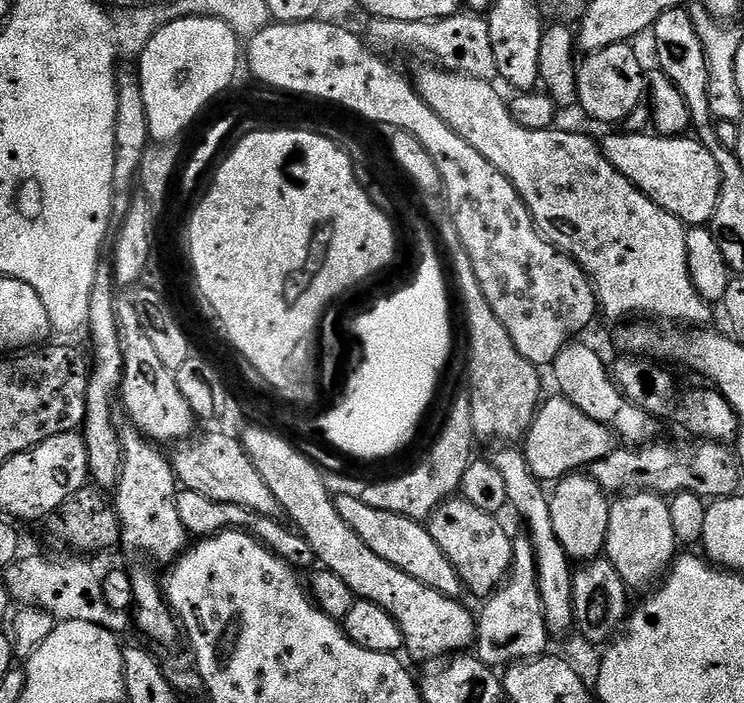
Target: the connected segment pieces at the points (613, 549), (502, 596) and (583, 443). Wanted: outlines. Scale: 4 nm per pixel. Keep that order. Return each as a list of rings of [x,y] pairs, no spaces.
[[[637,491],[613,499],[603,555],[612,563],[614,570],[622,574],[629,589],[651,589],[669,571],[678,555],[674,525],[670,523],[668,500],[655,492]]]
[[[517,535],[512,541],[512,563],[508,575],[499,588],[483,601],[484,609],[478,612],[476,622],[475,655],[486,666],[497,670],[520,661],[535,660],[549,651],[550,633],[546,626],[542,598],[538,590],[538,574],[532,543],[527,535]]]
[[[559,394],[553,396],[553,400],[545,399],[537,408],[536,417],[522,440],[526,462],[532,473],[542,482],[559,482],[565,476],[591,469],[594,462],[606,458],[618,447],[618,440],[612,429],[582,414],[582,410],[574,406],[574,402],[565,400]]]

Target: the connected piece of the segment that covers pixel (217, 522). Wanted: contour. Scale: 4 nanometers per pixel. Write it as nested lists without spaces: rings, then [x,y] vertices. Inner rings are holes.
[[[189,488],[177,491],[176,497],[178,515],[182,517],[182,526],[186,526],[189,537],[207,538],[217,536],[220,532],[243,530],[266,545],[278,558],[285,560],[291,568],[305,570],[304,568],[309,567],[308,569],[311,569],[317,563],[310,542],[306,542],[302,533],[297,532],[295,527],[289,526],[283,519],[266,514],[254,514],[254,510],[246,510],[246,506],[234,506],[234,502],[214,502]]]

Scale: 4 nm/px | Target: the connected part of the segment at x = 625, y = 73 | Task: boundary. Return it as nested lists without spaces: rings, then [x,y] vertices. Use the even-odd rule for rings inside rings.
[[[631,43],[606,46],[597,52],[589,52],[579,61],[576,69],[578,94],[576,104],[592,120],[600,124],[619,125],[633,110],[641,107],[646,96],[644,68],[636,57]]]

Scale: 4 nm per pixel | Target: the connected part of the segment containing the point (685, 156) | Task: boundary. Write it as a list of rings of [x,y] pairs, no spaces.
[[[620,130],[617,136],[608,136],[602,140],[604,156],[631,184],[638,186],[646,198],[650,198],[662,210],[677,216],[685,226],[704,226],[711,221],[714,210],[718,206],[720,193],[720,175],[718,162],[714,162],[714,154],[706,150],[706,146],[695,138],[682,136],[662,136],[659,134],[645,134],[633,132],[631,134]]]

